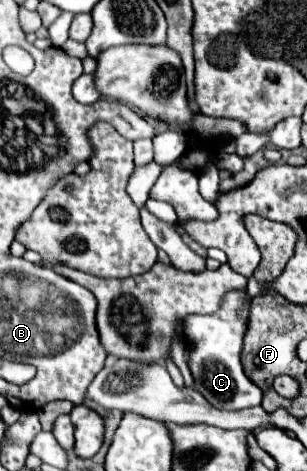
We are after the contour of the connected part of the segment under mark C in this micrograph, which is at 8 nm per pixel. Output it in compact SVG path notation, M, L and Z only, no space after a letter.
M241 288L241 290L227 292L217 312L209 316L191 314L185 318L185 324L183 324L185 342L193 344L191 350L187 352L187 364L193 374L195 388L215 408L243 410L243 408L261 404L263 392L245 376L243 364L241 364L243 336L249 324L249 306L251 306L251 296L247 294L247 288Z

